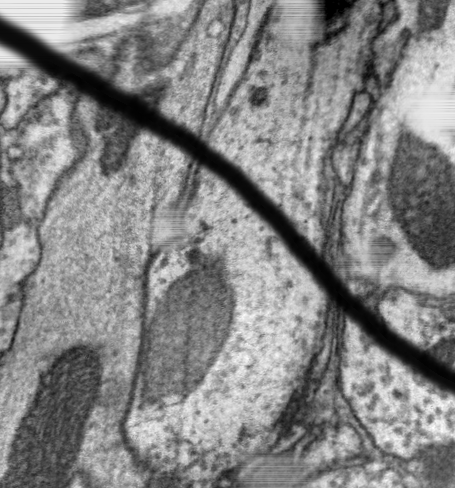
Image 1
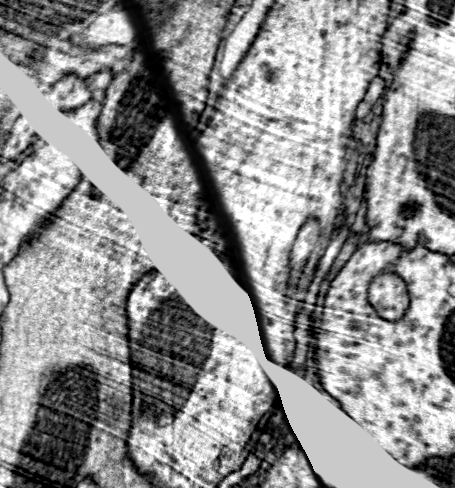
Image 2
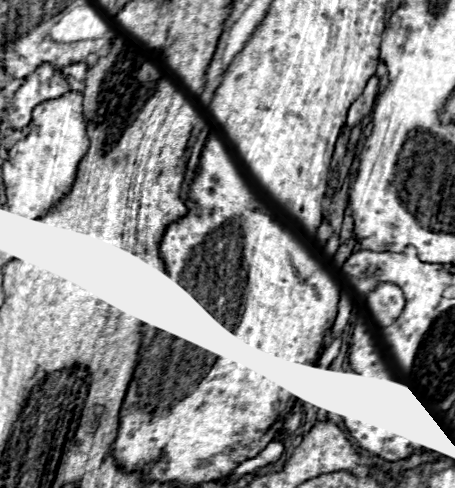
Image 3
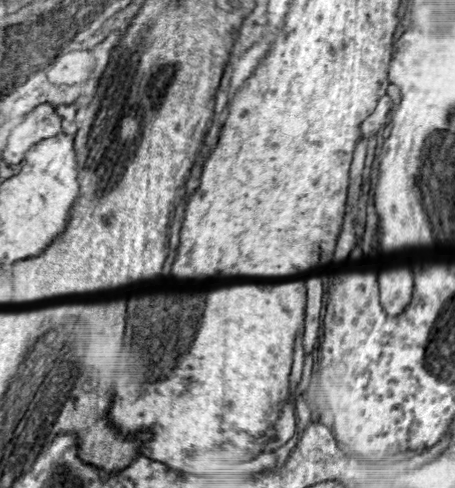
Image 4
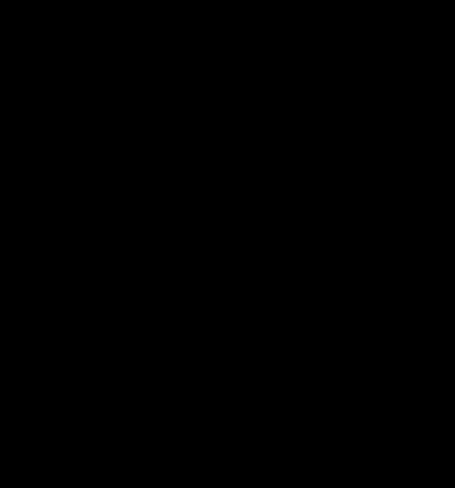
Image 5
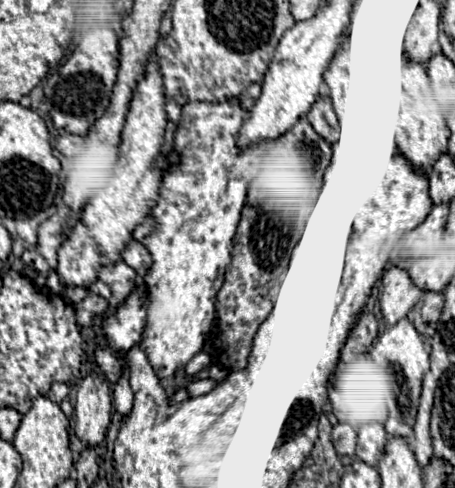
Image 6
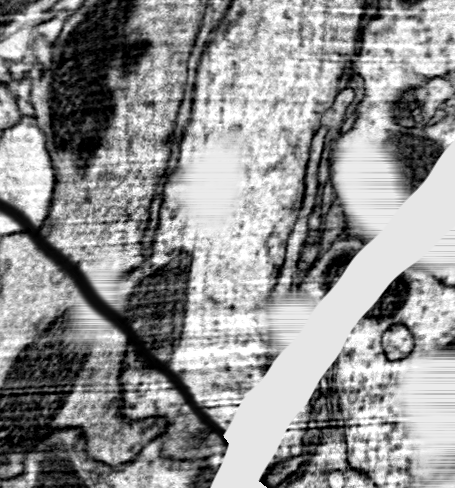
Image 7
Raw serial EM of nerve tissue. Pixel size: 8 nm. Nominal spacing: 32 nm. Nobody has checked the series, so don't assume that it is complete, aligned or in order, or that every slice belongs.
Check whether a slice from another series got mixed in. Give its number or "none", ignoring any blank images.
6

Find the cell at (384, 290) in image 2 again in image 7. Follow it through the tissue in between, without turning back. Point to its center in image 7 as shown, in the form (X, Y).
(398, 344)

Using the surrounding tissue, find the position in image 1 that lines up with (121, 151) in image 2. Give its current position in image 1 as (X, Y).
(111, 141)

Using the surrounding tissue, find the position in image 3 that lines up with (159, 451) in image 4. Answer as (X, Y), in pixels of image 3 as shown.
(172, 468)

